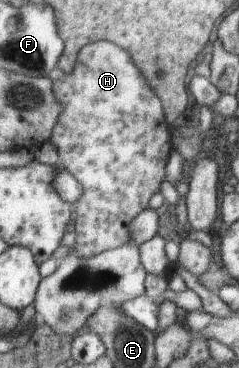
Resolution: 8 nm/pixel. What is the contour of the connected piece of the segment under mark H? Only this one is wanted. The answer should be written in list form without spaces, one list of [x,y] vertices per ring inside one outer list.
[[[100,41],[100,43],[92,43],[92,45],[84,47],[84,51],[80,51],[80,55],[78,55],[78,63],[76,63],[74,71],[65,74],[60,80],[54,80],[53,90],[55,96],[63,103],[63,112],[59,117],[59,122],[51,131],[51,138],[49,141],[58,149],[59,165],[68,170],[76,178],[76,181],[80,183],[83,189],[82,197],[80,197],[75,204],[72,204],[72,207],[74,207],[74,210],[76,211],[76,239],[71,251],[76,252],[77,256],[91,258],[103,251],[116,249],[130,241],[131,234],[129,233],[129,225],[131,224],[131,221],[142,210],[145,210],[148,207],[150,197],[159,191],[162,180],[166,179],[166,166],[169,155],[173,149],[172,139],[170,138],[167,129],[168,123],[165,121],[160,98],[153,92],[153,89],[147,83],[147,79],[140,75],[140,71],[138,71],[138,77],[136,77],[136,67],[130,65],[128,53],[126,53],[124,49],[120,49],[120,47],[116,47],[114,43],[108,43],[108,41],[104,43],[104,41]]]

